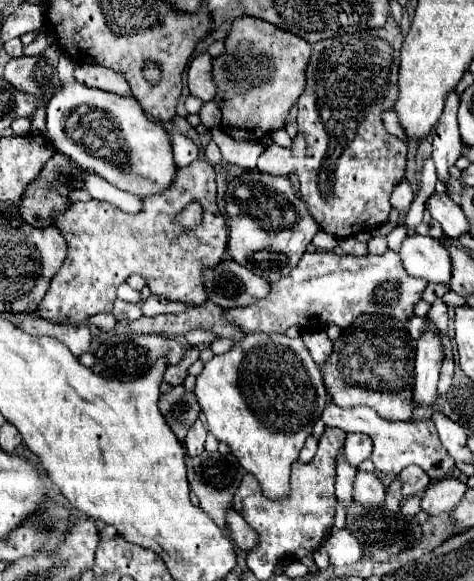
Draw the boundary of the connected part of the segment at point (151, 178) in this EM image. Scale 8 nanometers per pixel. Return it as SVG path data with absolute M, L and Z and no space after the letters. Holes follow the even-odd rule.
M65 54L59 58L57 72L61 78L61 90L47 104L47 138L55 150L69 156L81 168L99 174L119 190L137 196L163 192L173 182L177 170L165 126L151 122L133 98L79 84L73 76L73 66L75 62ZM107 116L113 118L115 127L118 128L119 134L115 140L113 136L107 136Z

